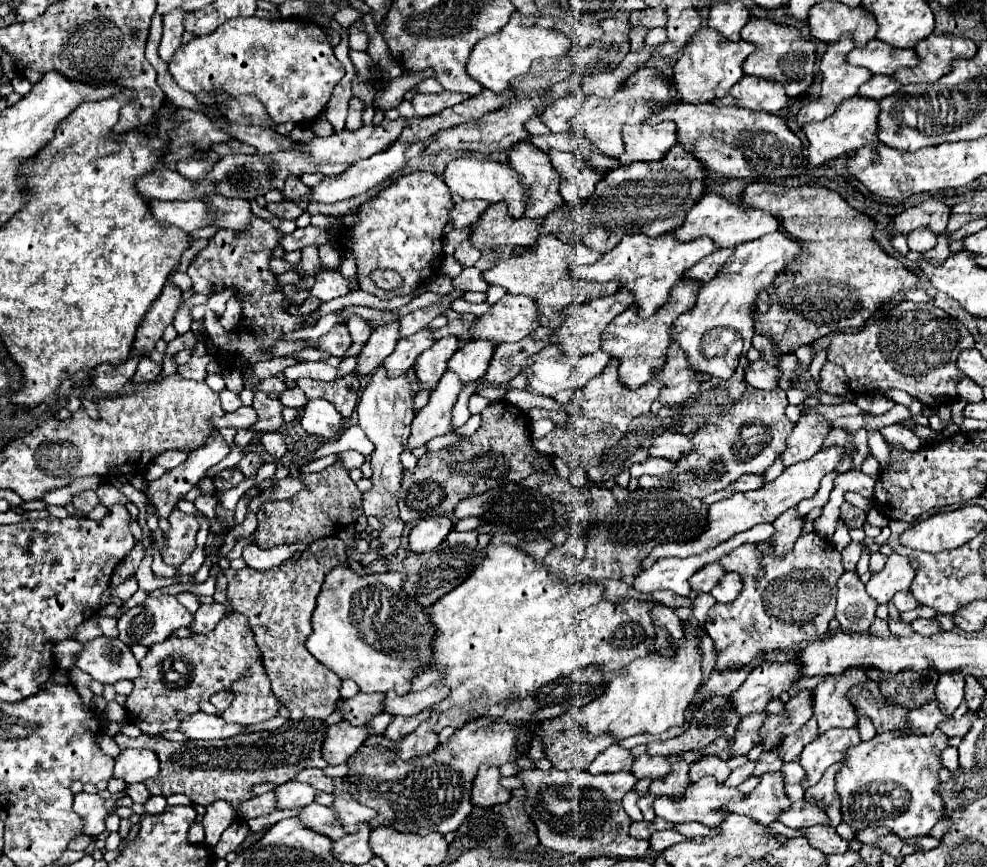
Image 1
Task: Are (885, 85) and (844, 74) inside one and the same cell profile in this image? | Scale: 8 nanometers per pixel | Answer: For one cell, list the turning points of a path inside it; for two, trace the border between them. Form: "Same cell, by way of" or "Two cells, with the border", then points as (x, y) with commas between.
Two cells, with the border (857, 95), (859, 89), (861, 89), (861, 85), (865, 84), (866, 82), (869, 82), (870, 78), (872, 78), (873, 75)

